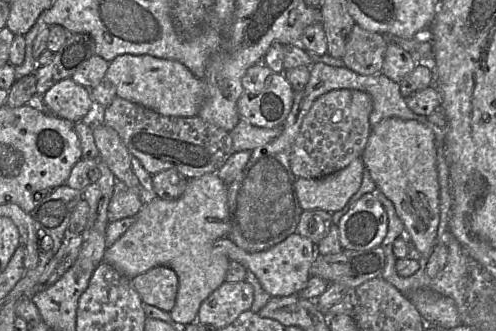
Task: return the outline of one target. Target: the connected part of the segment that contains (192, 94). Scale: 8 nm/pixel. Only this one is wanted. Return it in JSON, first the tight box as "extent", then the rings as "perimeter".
{"extent":[104,55,205,116],"perimeter":[[[119,55],[109,62],[104,78],[114,86],[118,97],[163,116],[197,116],[205,98],[205,82],[195,77],[182,63],[150,55]]]}

